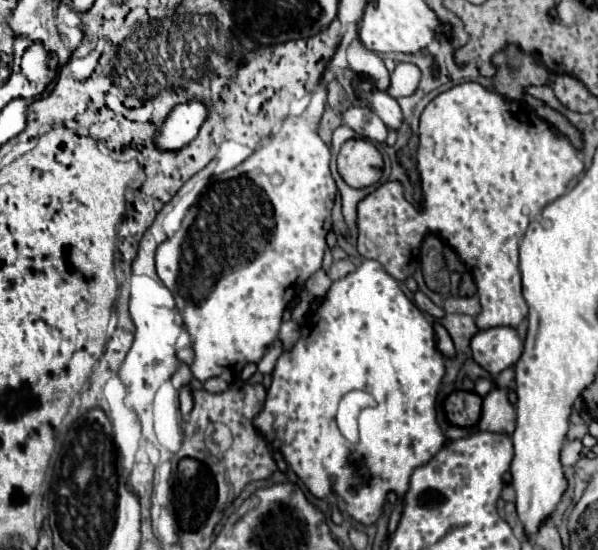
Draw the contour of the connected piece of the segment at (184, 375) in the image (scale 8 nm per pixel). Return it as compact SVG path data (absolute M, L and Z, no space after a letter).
M181 364L181 366L179 366L179 370L177 370L177 374L171 378L171 382L173 382L173 386L175 386L175 388L177 388L177 384L179 384L179 388L189 386L189 384L191 384L191 380L193 380L193 376L191 376L191 370L189 370L189 366L187 366L187 364Z

